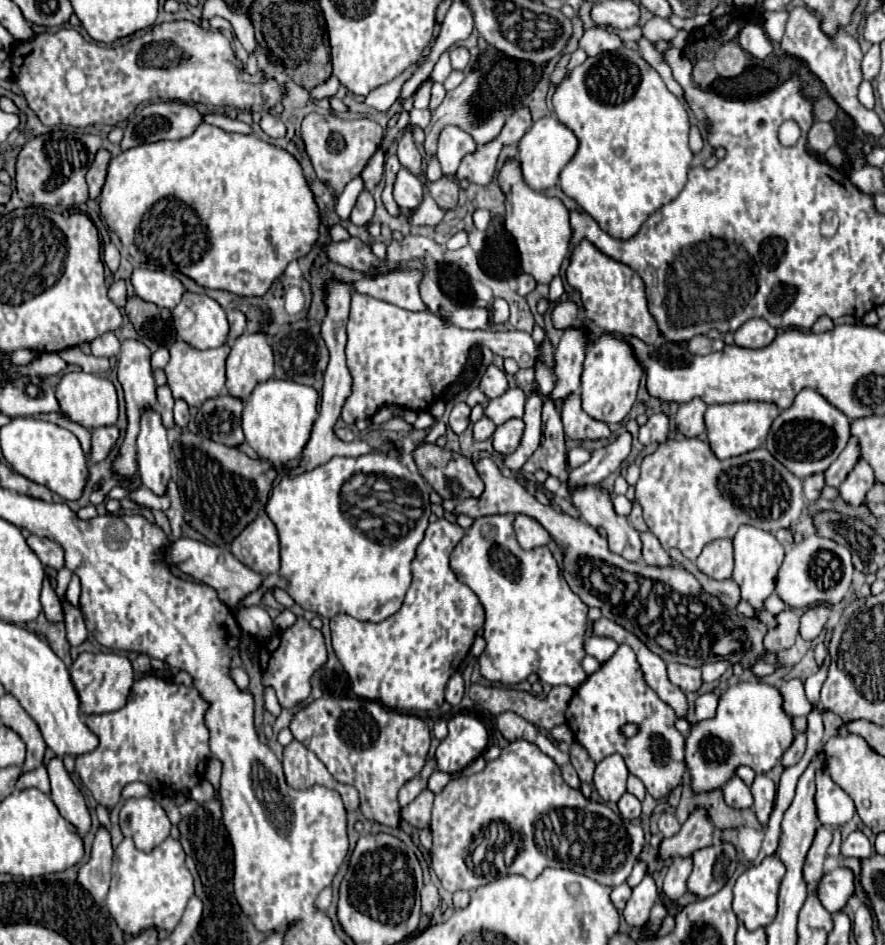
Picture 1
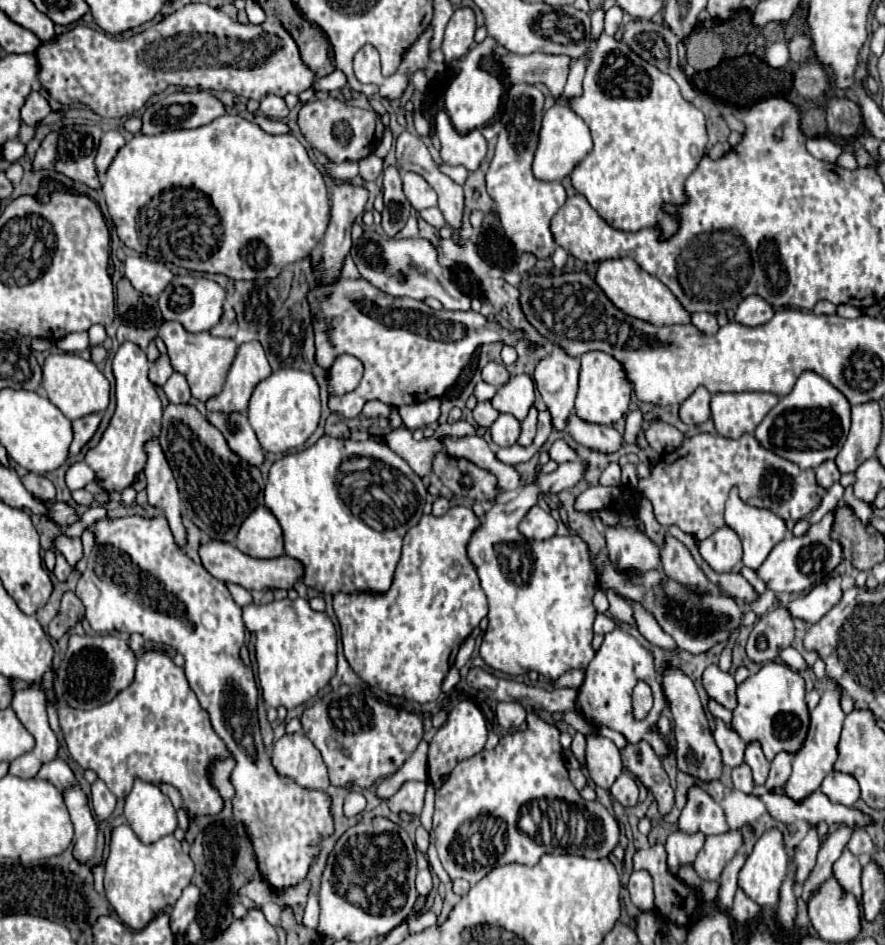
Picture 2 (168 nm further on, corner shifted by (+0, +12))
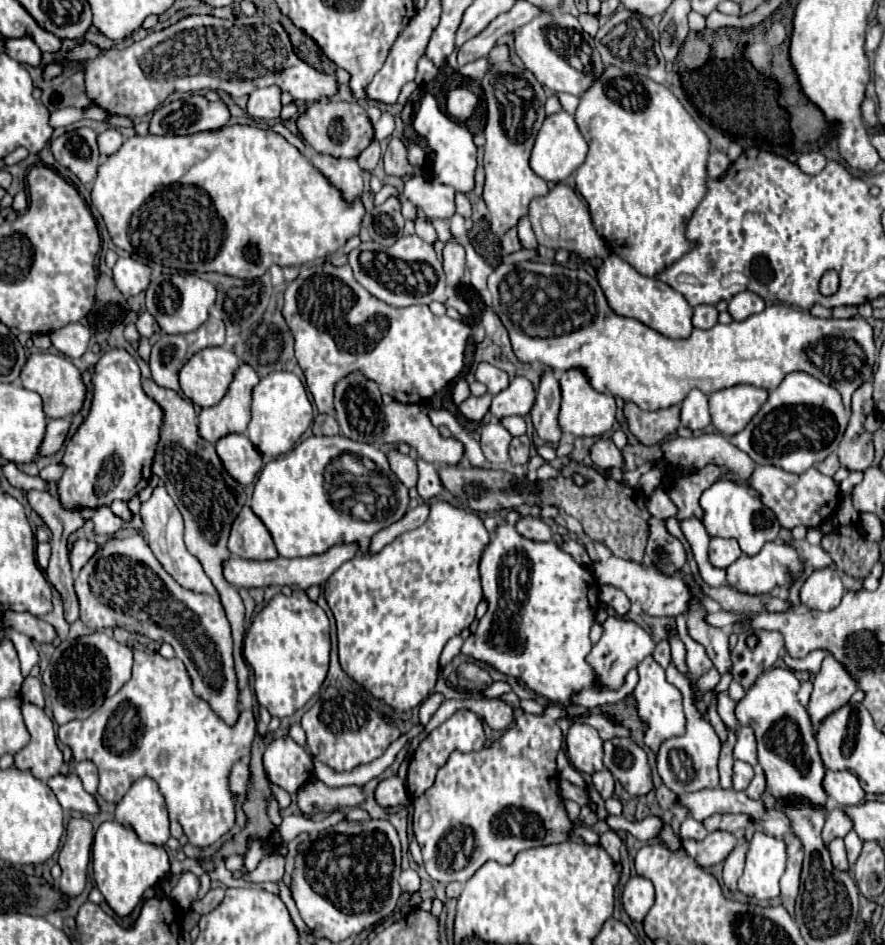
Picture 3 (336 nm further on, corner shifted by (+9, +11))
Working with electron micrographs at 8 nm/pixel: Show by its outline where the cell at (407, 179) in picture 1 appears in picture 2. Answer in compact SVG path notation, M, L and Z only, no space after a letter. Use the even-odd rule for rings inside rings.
M403 172L403 192L415 210L437 206L437 194L427 180L415 172Z

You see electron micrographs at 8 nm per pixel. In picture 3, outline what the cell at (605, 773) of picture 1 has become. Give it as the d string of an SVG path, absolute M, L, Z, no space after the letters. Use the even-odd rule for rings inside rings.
M572 723L570 731L566 735L566 747L568 747L570 763L578 771L592 775L592 773L598 773L604 769L602 739L598 737L594 727L582 725L582 723Z

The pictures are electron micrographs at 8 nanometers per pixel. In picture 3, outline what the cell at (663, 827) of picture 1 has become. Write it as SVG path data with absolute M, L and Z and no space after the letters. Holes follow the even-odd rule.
M608 739L604 743L604 765L632 797L648 795L654 789L648 753L632 739Z

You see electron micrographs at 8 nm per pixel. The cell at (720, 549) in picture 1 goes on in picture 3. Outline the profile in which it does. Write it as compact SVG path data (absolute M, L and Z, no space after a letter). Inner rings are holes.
M712 537L710 547L708 547L708 561L714 567L730 567L738 557L742 555L738 543L734 539L722 539L722 537Z

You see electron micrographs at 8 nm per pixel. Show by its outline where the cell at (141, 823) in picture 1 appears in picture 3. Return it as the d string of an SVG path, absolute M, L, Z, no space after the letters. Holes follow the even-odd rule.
M148 777L138 779L116 805L116 821L132 827L140 841L164 845L170 837L168 811L158 785Z

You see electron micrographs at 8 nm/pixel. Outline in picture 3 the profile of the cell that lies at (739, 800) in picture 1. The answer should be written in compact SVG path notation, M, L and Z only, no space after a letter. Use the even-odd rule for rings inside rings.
M734 761L734 775L732 775L732 783L736 791L744 791L750 781L754 777L754 769L750 765L746 765L744 761Z

